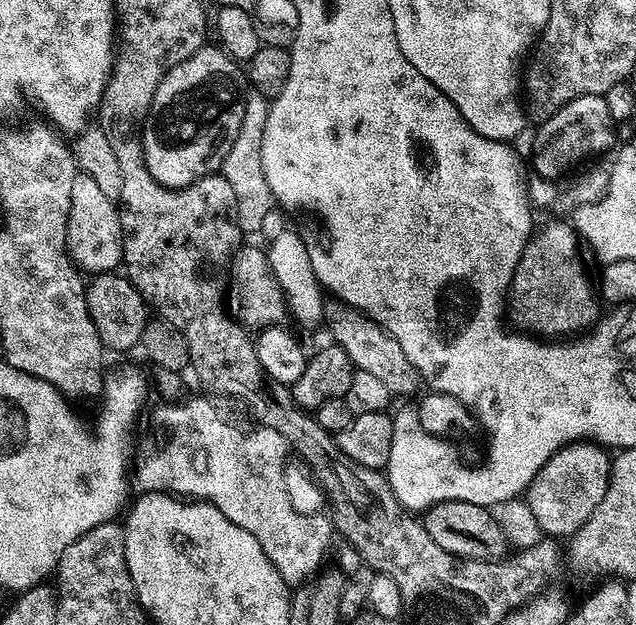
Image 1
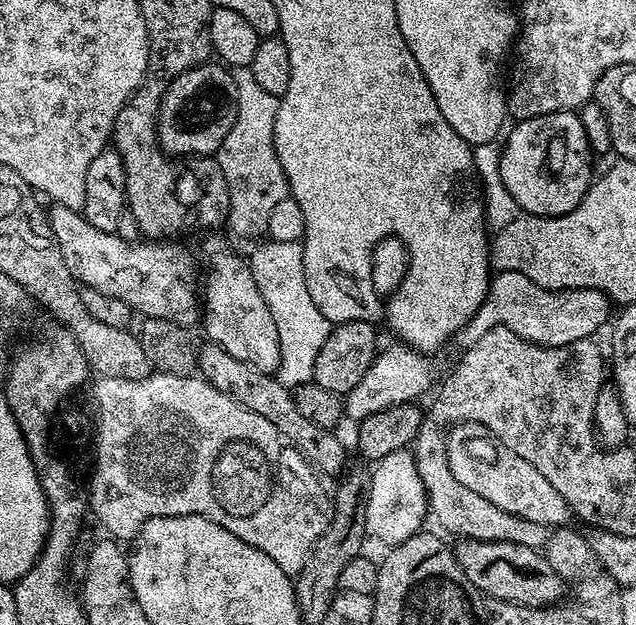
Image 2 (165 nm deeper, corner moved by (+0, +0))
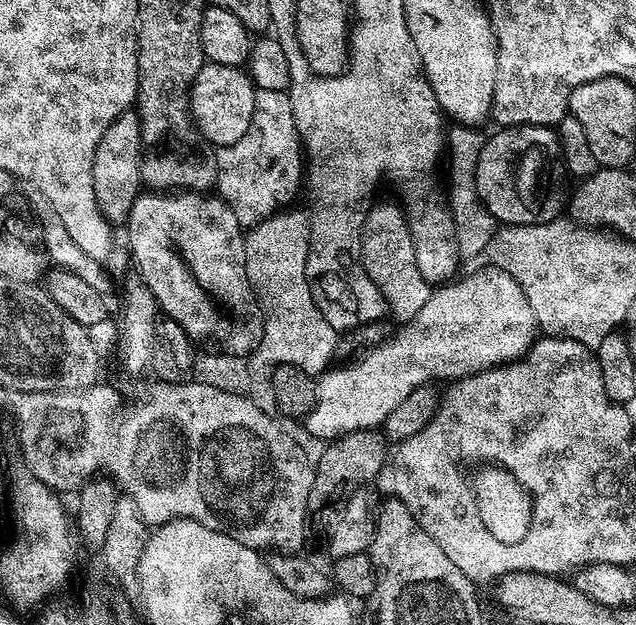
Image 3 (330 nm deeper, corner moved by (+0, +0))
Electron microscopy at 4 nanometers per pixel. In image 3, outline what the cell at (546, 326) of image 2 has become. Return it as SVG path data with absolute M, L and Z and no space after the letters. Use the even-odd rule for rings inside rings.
M484 266L481 272L462 276L433 291L432 300L422 306L419 314L407 321L401 327L404 329L401 332L399 329L394 339L371 349L367 353L368 360L348 364L345 368L333 367L319 377L316 405L302 420L310 435L317 436L323 442L331 442L360 429L379 429L390 412L396 406L402 406L402 402L406 402L409 395L414 394L414 390L418 390L423 384L441 382L440 380L456 382L463 377L476 375L478 370L511 364L532 347L537 339L538 329L534 310L530 310L530 302L526 302L522 286L518 286L518 282L510 278L510 274L491 266Z

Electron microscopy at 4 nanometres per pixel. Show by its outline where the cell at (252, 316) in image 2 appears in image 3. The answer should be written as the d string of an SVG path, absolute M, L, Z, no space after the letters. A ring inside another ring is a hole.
M148 190L145 191L134 202L134 206L128 215L126 231L128 231L128 248L132 251L131 262L137 272L140 272L141 278L145 280L146 286L154 294L154 298L159 304L159 311L165 317L176 320L187 332L189 337L196 338L201 336L204 340L216 340L221 344L219 346L225 353L232 353L236 356L244 356L255 349L262 331L262 313L258 307L255 292L252 291L252 283L248 280L246 274L246 250L244 249L245 229L240 227L238 220L234 216L234 211L221 199L219 195L203 196L205 194L200 190Z

